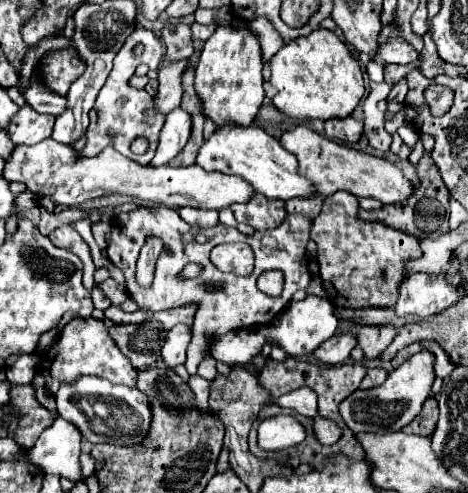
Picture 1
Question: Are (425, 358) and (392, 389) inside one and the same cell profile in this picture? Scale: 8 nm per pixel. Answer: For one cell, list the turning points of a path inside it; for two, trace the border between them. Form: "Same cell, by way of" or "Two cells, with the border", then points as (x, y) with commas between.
Same cell, by way of (411, 384)

